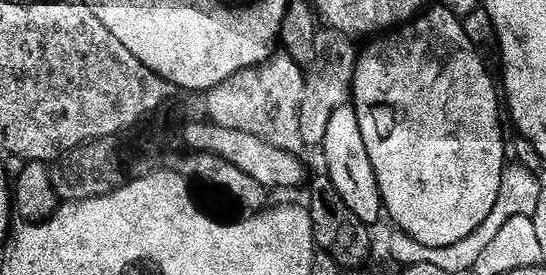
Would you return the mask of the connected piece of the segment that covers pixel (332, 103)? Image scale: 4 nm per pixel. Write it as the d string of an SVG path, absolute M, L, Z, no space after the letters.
M319 31L316 34L314 56L310 58L308 68L304 73L304 89L298 108L298 127L303 146L321 146L324 131L328 131L328 119L332 117L332 111L351 100L354 88L356 49L354 53L353 47L349 44L353 45L341 33Z

